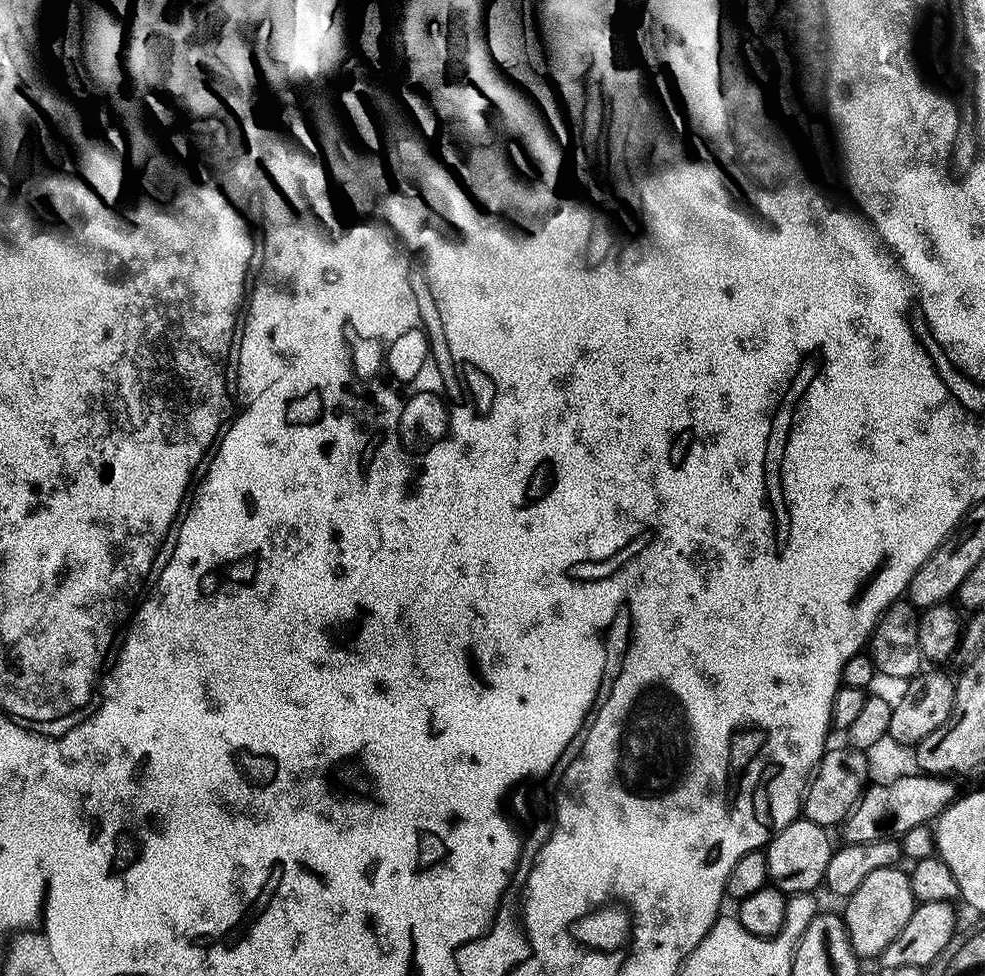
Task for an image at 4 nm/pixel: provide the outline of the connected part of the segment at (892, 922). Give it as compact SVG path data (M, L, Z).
M903 867L874 870L874 874L866 874L862 878L862 886L847 897L848 904L842 909L844 925L850 938L850 946L861 958L867 956L883 957L886 946L902 934L902 926L910 922L910 914L916 909L918 901L910 890L908 872Z

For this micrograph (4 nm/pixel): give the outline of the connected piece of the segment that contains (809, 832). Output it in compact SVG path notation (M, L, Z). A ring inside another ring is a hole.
M803 818L790 821L781 832L777 832L768 841L764 852L771 887L788 896L815 893L816 887L819 889L823 885L826 866L834 851L834 843L828 836L831 836L829 829Z

